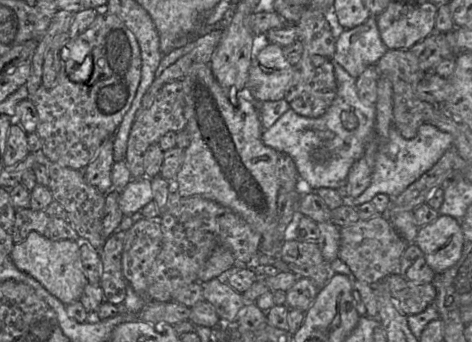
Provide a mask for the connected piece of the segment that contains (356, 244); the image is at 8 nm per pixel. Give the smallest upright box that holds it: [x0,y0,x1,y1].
[338,215,408,285]

